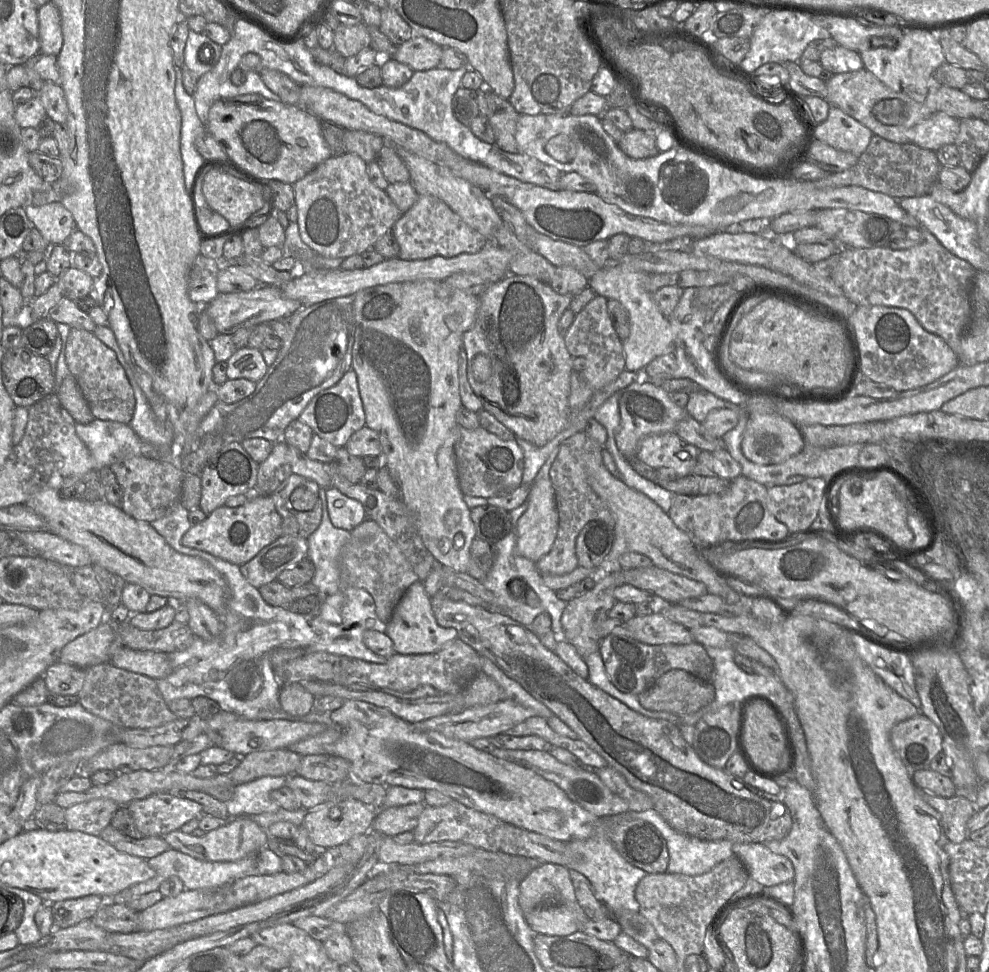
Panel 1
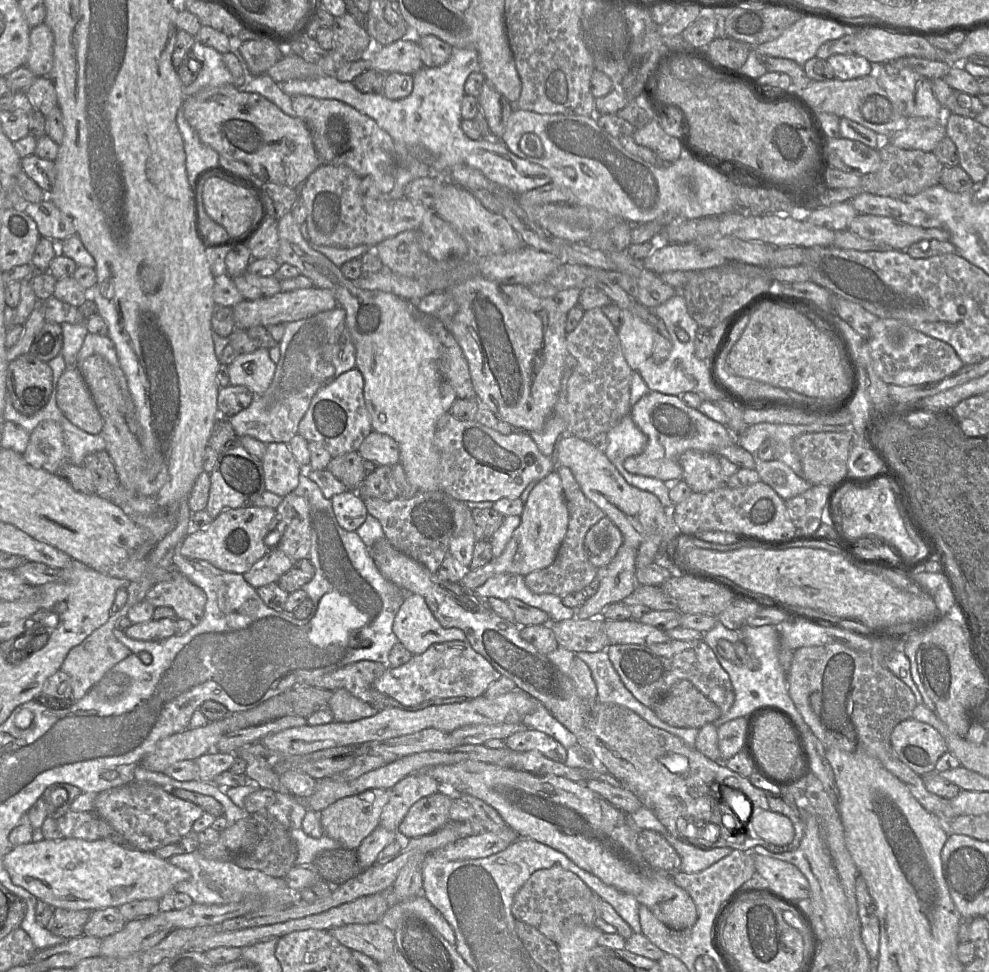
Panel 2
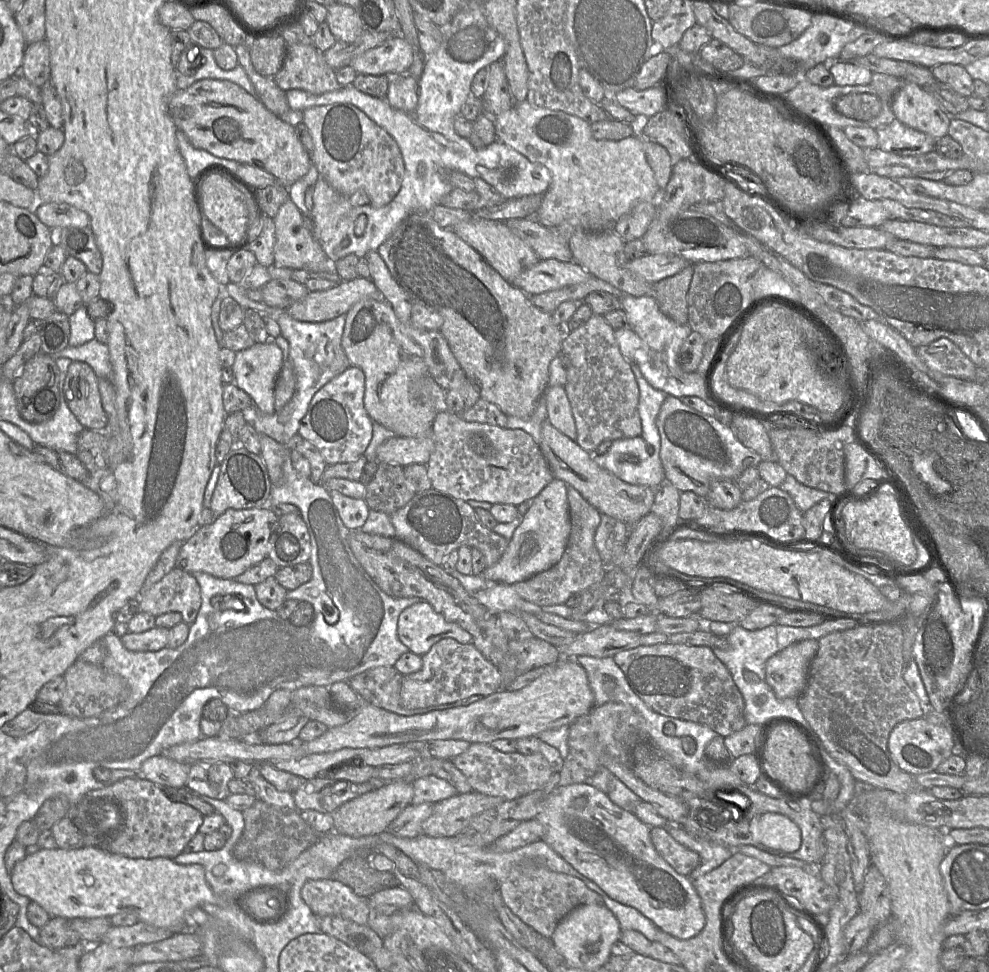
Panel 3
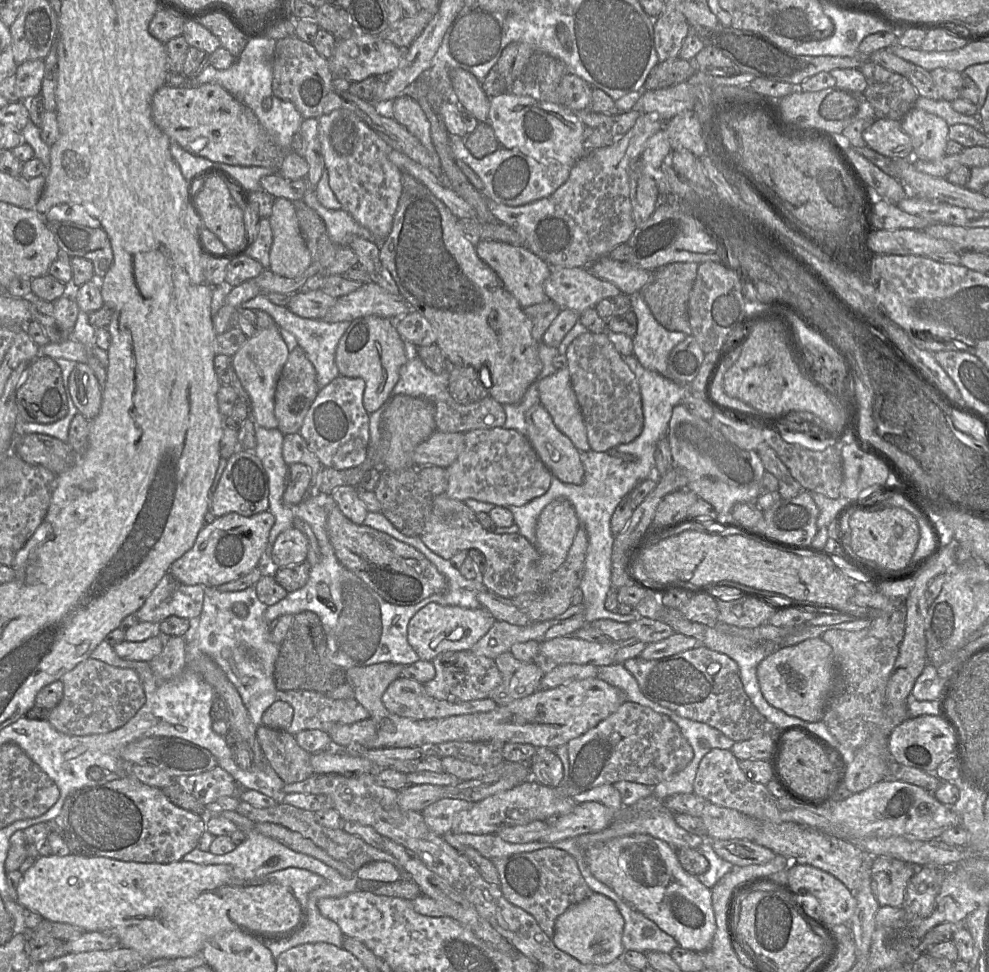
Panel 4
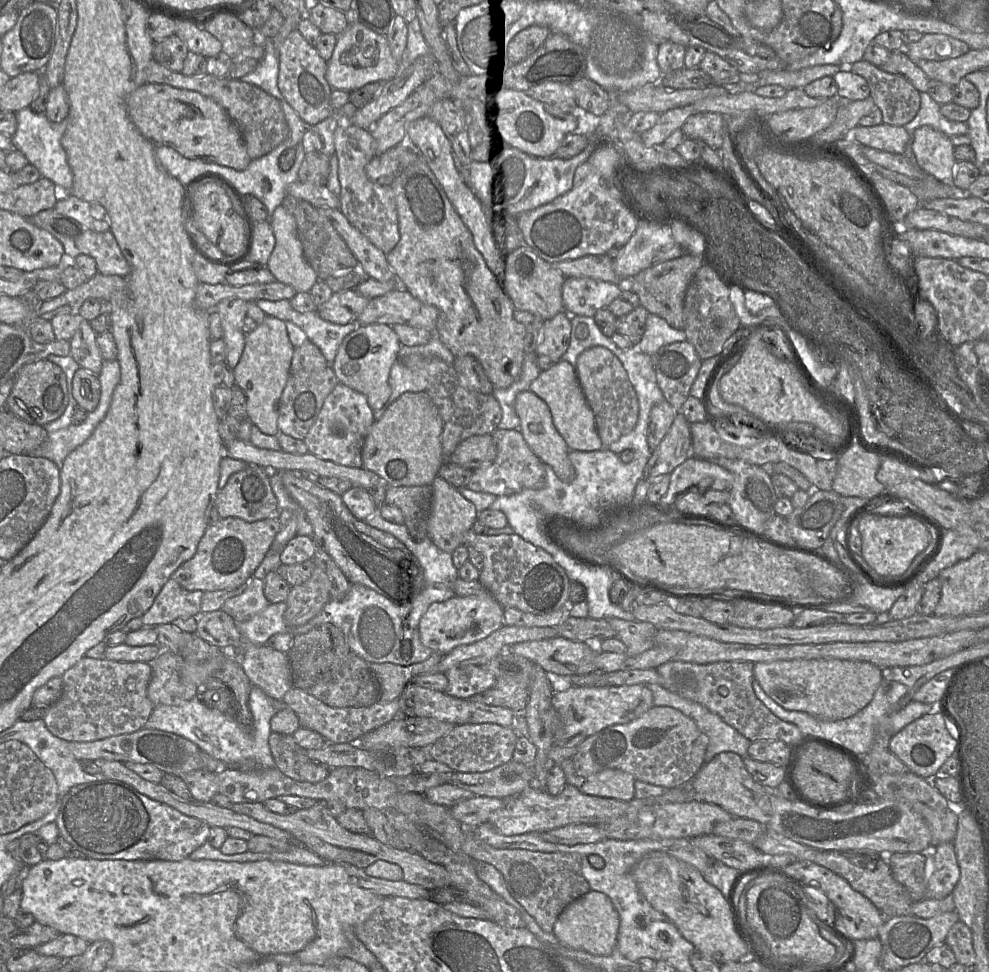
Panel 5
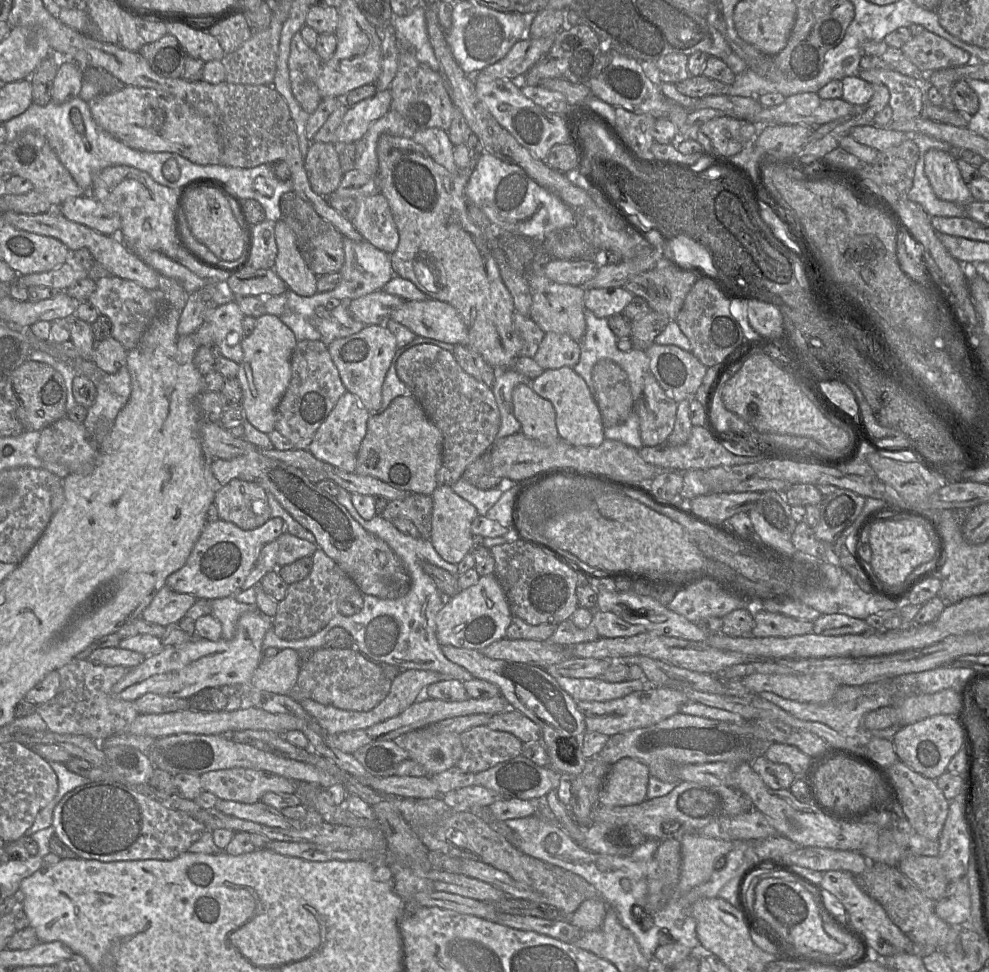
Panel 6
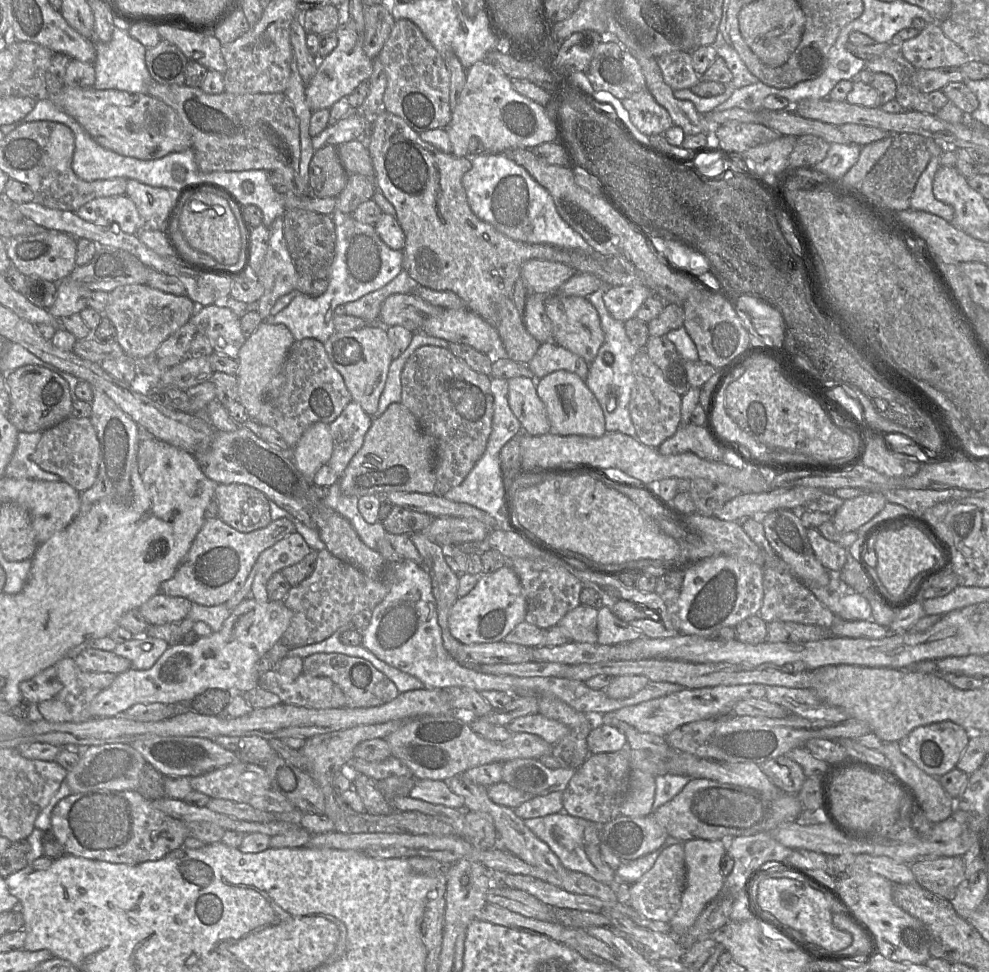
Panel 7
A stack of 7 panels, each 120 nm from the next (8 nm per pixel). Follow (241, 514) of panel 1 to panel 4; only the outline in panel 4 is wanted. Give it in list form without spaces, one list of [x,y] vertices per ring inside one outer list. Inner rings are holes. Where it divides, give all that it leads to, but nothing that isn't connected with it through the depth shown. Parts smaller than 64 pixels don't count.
[[[269,511],[245,517],[229,513],[205,524],[199,531],[193,547],[170,566],[169,572],[185,585],[218,587],[250,573],[260,563],[275,523]]]

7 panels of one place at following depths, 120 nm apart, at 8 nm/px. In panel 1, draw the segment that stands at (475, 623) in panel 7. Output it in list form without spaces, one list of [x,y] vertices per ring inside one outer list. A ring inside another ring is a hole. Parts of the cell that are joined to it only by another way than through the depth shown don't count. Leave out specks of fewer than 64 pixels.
[[[420,581],[410,586],[404,594],[387,624],[386,634],[392,640],[395,652],[401,655],[433,653],[448,642],[459,638],[456,629],[444,628],[437,623],[431,605],[431,597]]]

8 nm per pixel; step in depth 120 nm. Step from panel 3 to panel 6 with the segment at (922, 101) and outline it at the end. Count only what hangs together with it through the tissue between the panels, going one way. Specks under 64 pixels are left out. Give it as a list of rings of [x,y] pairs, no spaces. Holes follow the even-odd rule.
[[[928,150],[925,154],[925,173],[938,198],[963,206],[973,200],[957,159],[948,151]]]

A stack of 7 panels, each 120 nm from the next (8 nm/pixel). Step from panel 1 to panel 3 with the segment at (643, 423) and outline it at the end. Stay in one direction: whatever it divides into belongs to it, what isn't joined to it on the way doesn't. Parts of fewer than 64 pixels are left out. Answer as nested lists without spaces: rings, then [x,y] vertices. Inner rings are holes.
[[[669,395],[663,402],[656,425],[661,438],[664,477],[680,492],[692,491],[706,498],[713,482],[735,480],[744,470],[757,467],[762,461],[758,453],[736,438],[729,425],[684,405],[674,396]]]

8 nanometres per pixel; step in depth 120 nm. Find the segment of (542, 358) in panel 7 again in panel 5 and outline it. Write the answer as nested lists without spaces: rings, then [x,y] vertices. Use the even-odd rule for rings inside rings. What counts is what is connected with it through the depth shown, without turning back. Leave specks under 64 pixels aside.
[[[561,311],[544,322],[535,353],[548,356],[554,362],[561,360],[571,337],[571,315]]]

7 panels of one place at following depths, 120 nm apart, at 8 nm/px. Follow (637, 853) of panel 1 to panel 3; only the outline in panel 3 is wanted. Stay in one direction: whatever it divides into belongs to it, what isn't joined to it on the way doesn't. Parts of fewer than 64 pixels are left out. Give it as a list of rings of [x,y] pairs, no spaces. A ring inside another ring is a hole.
[[[651,827],[650,835],[656,851],[680,875],[688,877],[699,866],[699,854],[678,843],[665,828]]]

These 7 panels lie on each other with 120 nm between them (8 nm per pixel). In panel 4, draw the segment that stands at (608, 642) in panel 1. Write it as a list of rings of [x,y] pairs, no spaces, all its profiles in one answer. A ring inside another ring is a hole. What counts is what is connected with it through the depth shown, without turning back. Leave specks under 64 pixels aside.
[[[705,646],[657,660],[635,657],[623,666],[635,677],[642,693],[680,717],[708,724],[733,741],[759,735],[779,739],[786,727],[775,727],[755,708],[744,691],[738,664],[729,656]]]

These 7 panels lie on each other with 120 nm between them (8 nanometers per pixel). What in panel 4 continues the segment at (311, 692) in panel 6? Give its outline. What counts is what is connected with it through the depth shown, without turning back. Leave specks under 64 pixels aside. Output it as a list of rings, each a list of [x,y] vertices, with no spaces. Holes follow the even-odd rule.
[[[311,611],[294,615],[285,640],[279,646],[274,679],[278,691],[308,690],[332,699],[354,699],[352,686],[347,682],[346,670],[329,657],[327,639],[320,618]]]

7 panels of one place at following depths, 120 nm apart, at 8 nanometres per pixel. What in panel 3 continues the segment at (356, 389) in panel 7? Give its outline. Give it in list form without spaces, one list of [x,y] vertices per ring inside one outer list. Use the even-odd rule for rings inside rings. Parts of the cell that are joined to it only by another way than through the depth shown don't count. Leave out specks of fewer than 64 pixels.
[[[366,298],[357,302],[347,313],[342,336],[342,347],[351,364],[365,374],[364,407],[370,418],[399,437],[431,436],[437,415],[435,400],[428,392],[417,392],[416,380],[429,375],[422,348],[401,329],[400,322],[382,298]]]

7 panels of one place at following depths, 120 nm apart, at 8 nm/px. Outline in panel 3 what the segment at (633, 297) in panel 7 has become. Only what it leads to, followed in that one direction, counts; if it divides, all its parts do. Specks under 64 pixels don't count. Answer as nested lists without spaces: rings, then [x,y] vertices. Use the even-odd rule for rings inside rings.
[[[540,259],[514,280],[515,287],[532,296],[586,281],[592,276],[575,261]]]

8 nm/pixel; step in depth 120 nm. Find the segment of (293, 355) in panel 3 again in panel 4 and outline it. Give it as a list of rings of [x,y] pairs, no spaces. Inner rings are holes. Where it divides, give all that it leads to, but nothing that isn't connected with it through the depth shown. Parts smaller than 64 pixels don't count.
[[[261,293],[244,302],[241,308],[262,310],[268,313],[279,328],[286,329],[295,336],[298,346],[304,350],[316,370],[317,385],[320,390],[340,375],[335,362],[336,349],[350,322],[327,323],[321,319],[303,318],[294,314],[285,306],[273,304],[265,294]]]

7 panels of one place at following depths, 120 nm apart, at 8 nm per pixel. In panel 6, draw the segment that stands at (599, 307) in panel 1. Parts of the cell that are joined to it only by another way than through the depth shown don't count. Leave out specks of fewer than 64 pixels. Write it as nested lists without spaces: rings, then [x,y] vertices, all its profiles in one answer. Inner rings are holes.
[[[601,359],[592,369],[592,381],[603,428],[622,424],[633,408],[626,372],[613,360]]]

